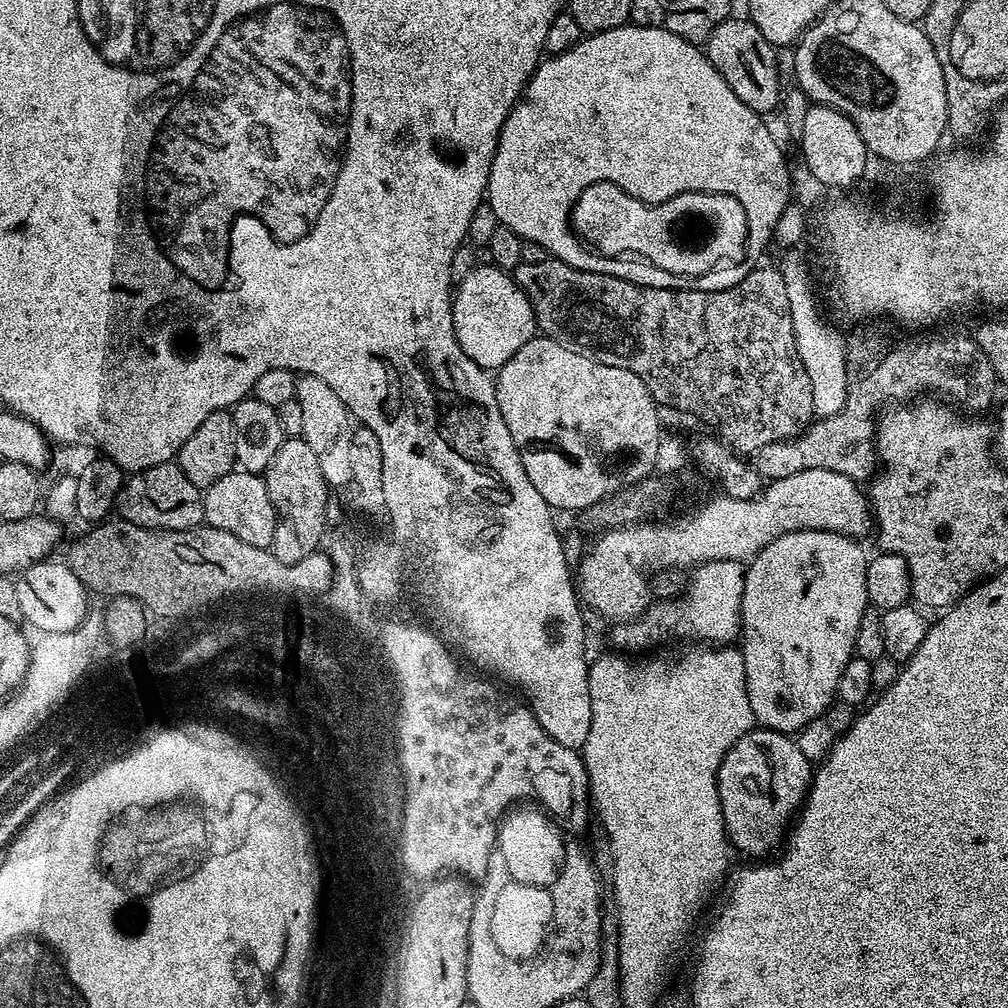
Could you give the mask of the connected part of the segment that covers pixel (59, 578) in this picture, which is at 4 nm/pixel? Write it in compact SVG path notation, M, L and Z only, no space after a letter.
M56 559L39 560L15 577L18 610L25 625L51 633L65 633L80 624L89 611L90 592L67 562Z

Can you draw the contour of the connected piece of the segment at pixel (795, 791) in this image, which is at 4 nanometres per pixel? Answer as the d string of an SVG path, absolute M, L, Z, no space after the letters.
M756 726L751 732L742 734L742 738L738 738L734 746L730 746L726 758L722 758L722 766L716 772L724 829L728 831L728 840L732 843L733 849L737 853L745 852L746 855L752 856L748 858L771 857L768 855L772 851L775 853L785 843L786 833L794 817L804 807L813 775L814 764L806 758L797 741L789 733Z

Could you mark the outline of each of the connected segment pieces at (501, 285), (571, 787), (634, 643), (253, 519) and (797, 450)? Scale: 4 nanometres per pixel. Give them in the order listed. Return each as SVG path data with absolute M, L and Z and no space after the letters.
M491 262L476 266L461 284L455 285L452 317L454 334L462 350L485 370L498 370L510 362L510 358L514 358L538 332L530 298L516 285L515 275Z
M396 620L388 625L385 623L379 631L379 647L388 659L395 684L394 748L408 772L404 857L407 857L408 868L419 876L443 871L479 882L487 872L501 821L517 802L539 802L553 817L564 816L563 823L576 832L587 826L588 812L590 816L588 771L583 755L577 749L562 746L562 742L554 742L554 738L542 730L538 718L523 699L515 700L503 692L505 689L499 683L480 674L471 676L466 669L460 668L459 662L452 657L453 649L437 636L428 628L399 624Z
M708 560L706 563L699 565L699 567L697 567L695 569L695 571L693 571L691 573L691 575L693 574L693 576L690 576L690 579L687 581L686 595L683 598L664 598L664 599L661 599L659 601L661 604L653 603L651 605L651 607L649 607L647 609L647 611L645 611L643 613L643 615L641 615L639 617L639 619L637 619L635 622L628 622L628 623L625 623L623 626L613 627L613 628L616 628L616 629L613 630L612 636L613 636L614 639L616 639L617 646L620 647L620 648L617 648L617 649L628 650L628 649L624 649L624 648L648 648L648 647L651 646L652 643L655 642L656 639L668 640L668 639L671 638L671 636L673 636L673 638L676 639L676 640L688 640L688 641L684 641L684 642L707 642L709 645L712 645L712 646L728 646L728 645L731 645L733 643L733 641L735 641L735 640L732 640L732 639L734 639L735 636L736 636L736 639L737 639L737 637L739 637L741 635L741 631L740 631L740 607L742 606L742 590L744 589L744 574L745 574L745 571L746 571L745 565L743 563L741 563L741 561L739 561L739 560Z
M243 470L228 472L204 492L204 518L207 527L226 530L259 548L271 545L278 523L278 513L263 475Z
M914 332L911 333L910 337L908 338L900 338L896 341L896 352L894 354L890 354L880 366L878 366L878 370L874 370L866 380L863 380L863 383L856 384L854 388L848 389L848 397L846 398L846 406L842 409L841 412L838 414L834 414L833 416L826 416L820 419L817 419L815 422L808 425L807 428L804 429L803 432L800 433L799 436L787 441L783 445L784 452L788 457L784 460L784 469L785 473L789 472L801 472L803 468L834 468L837 470L846 470L847 475L851 476L853 480L857 482L864 482L869 479L873 475L874 468L871 468L871 464L874 464L874 441L876 439L876 419L878 416L878 411L876 412L876 407L879 404L887 405L889 402L887 400L892 400L895 396L908 396L911 392L920 392L923 388L945 388L946 391L952 392L951 399L955 401L957 405L961 409L967 410L969 413L972 414L984 414L984 411L987 410L988 407L992 404L992 399L996 396L996 388L998 389L998 381L996 375L994 374L994 366L990 366L990 358L986 358L986 354L983 350L980 349L978 346L978 342L973 340L971 335L965 334L964 336L960 332L942 332L940 334L934 334L930 337L926 336L927 333L924 332Z

